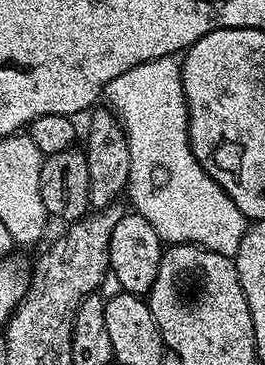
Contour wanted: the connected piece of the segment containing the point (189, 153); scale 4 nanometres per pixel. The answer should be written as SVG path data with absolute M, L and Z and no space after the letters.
M162 56L153 62L145 62L141 66L133 66L133 70L125 70L125 74L117 74L113 82L109 82L105 89L105 100L109 105L110 111L119 122L120 128L123 129L123 136L129 146L129 178L127 179L126 199L131 199L134 215L145 218L153 230L157 230L160 240L164 245L173 244L196 244L202 248L213 250L222 256L235 257L237 250L241 246L241 238L245 238L249 221L243 216L241 210L237 208L237 203L205 172L198 164L197 158L194 157L193 150L190 148L189 130L187 129L187 103L185 102L185 90L183 89L183 70L180 61L175 56Z

